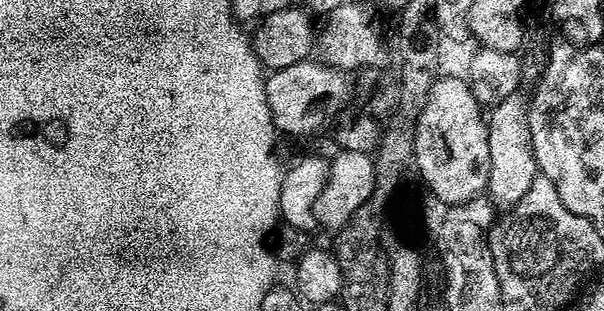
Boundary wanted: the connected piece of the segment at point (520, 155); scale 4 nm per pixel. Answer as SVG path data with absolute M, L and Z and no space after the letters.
M515 93L500 101L491 108L486 119L490 141L490 177L486 198L500 213L511 211L514 205L518 205L518 201L522 201L522 197L526 197L526 189L530 189L538 174L528 128L528 99L521 95Z

